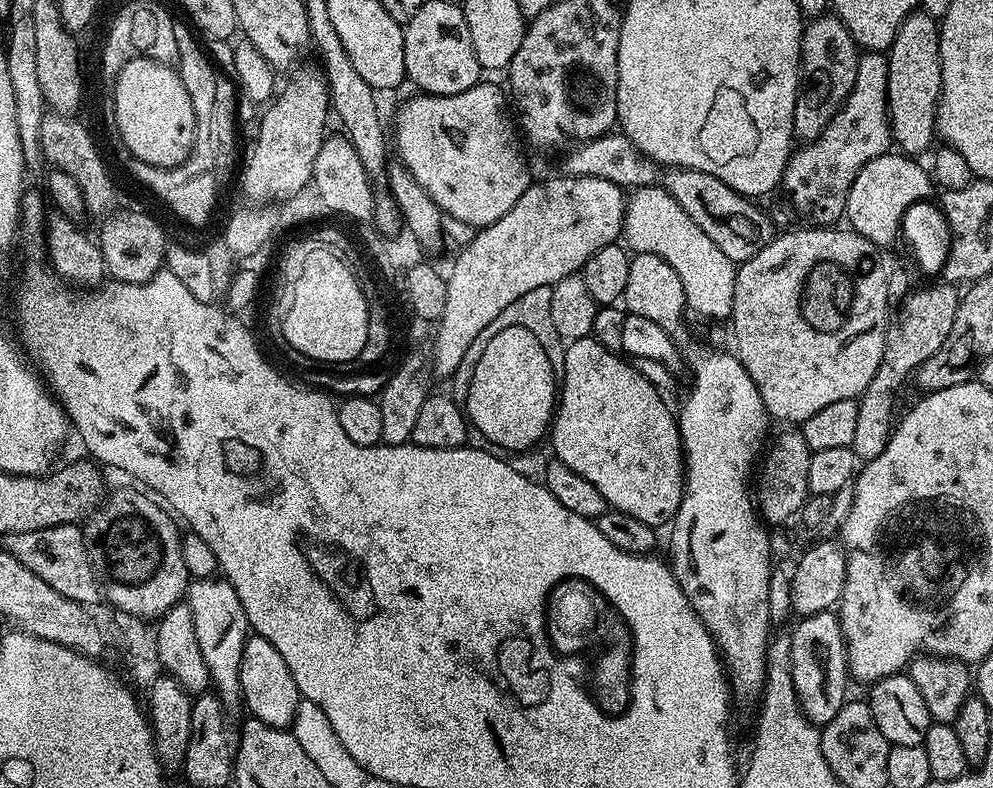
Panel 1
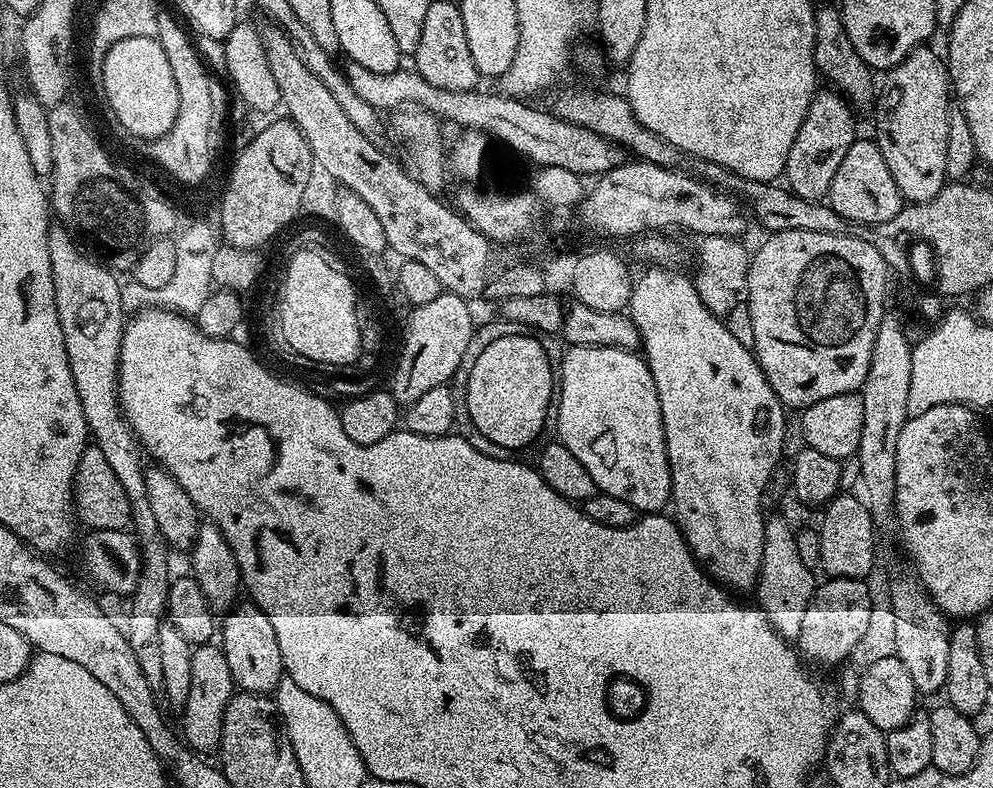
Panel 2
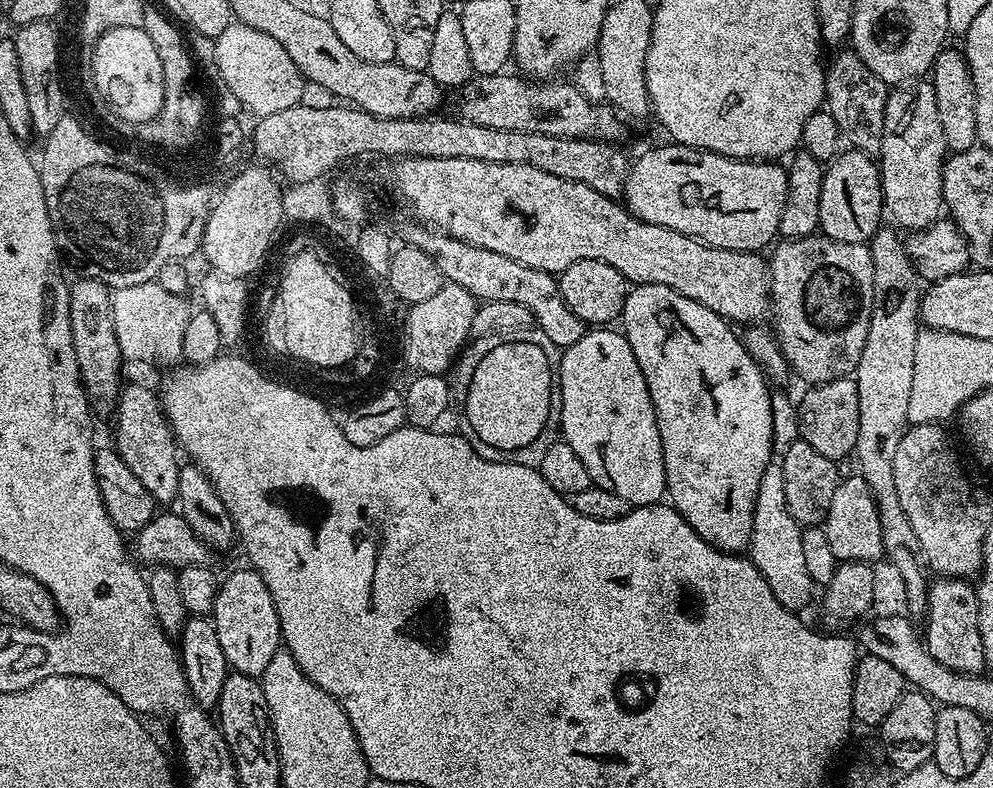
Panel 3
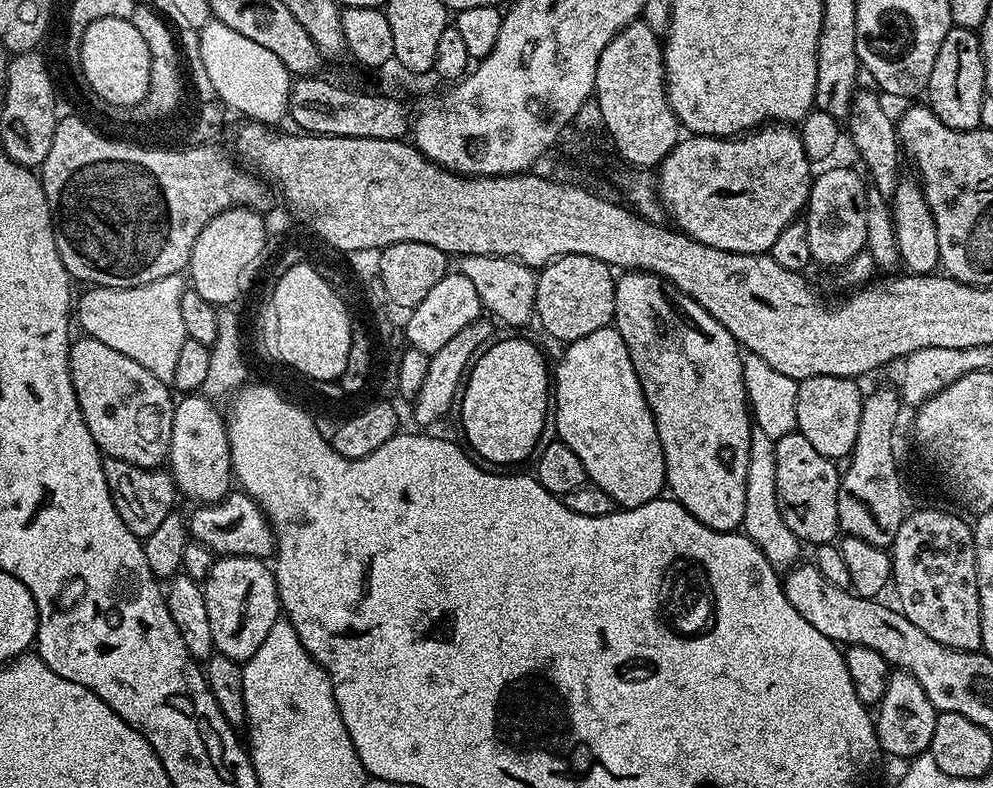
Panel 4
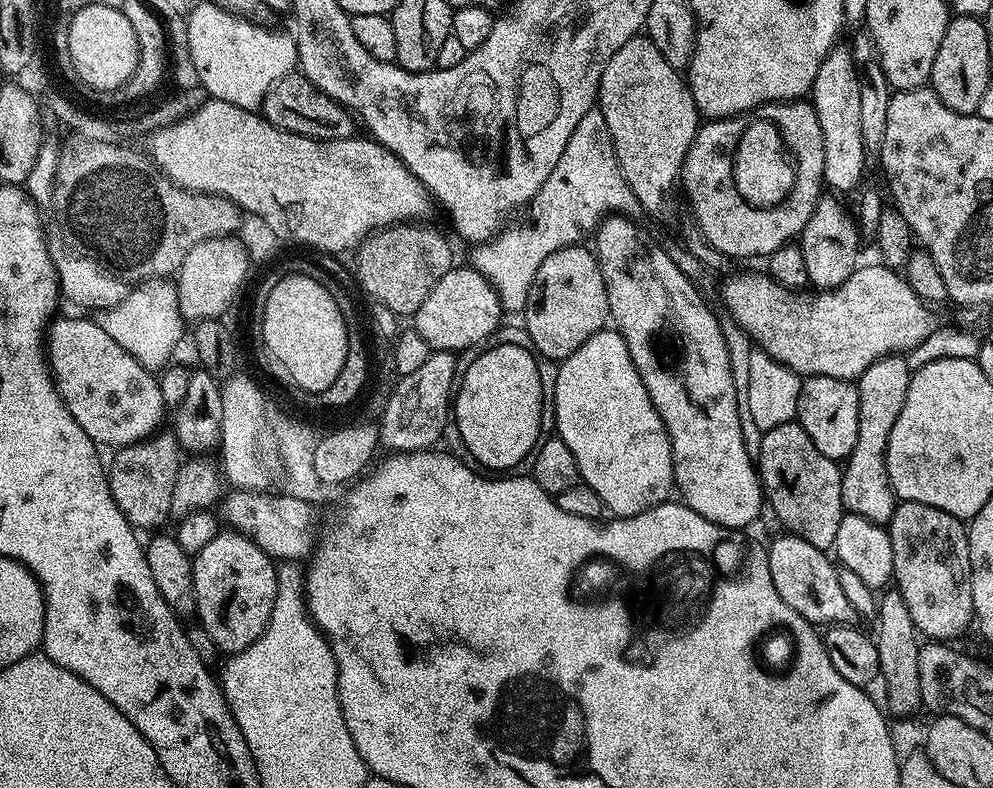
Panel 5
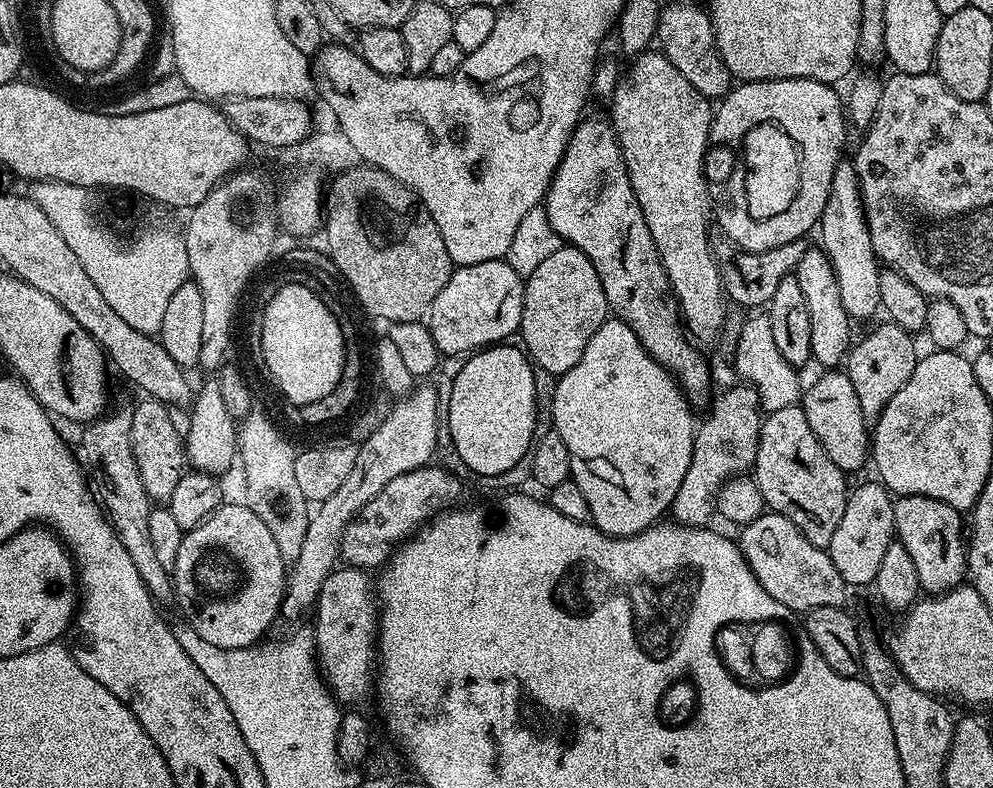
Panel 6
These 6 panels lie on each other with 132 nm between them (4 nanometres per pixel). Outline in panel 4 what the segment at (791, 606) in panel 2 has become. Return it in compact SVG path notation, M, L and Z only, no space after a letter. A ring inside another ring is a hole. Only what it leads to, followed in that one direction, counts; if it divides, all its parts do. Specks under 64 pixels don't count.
M756 434L752 437L753 457L746 466L746 514L742 531L749 536L766 554L766 558L777 570L787 570L801 559L802 542L782 522L782 514L778 510L778 482L776 481L776 445L767 437Z

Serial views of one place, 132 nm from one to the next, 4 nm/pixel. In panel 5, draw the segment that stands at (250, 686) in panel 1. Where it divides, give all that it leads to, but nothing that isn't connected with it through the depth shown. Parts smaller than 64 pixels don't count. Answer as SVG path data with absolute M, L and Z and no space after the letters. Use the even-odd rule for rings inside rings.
M235 530L220 531L214 538L214 542L202 546L202 550L192 556L194 594L196 595L195 615L200 616L199 627L208 631L221 653L231 654L246 650L260 637L262 630L266 630L270 622L270 614L274 610L276 570L277 565L273 557L266 555L248 536Z

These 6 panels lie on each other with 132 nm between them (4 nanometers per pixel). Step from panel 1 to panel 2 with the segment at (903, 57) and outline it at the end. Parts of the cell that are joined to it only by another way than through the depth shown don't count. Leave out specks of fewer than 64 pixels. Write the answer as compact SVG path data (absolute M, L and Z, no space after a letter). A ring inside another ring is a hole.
M921 46L915 48L902 62L898 62L898 66L887 69L883 76L878 88L878 99L874 105L874 113L876 112L874 139L882 150L882 158L886 158L886 166L890 166L890 174L894 174L894 182L901 196L905 201L914 204L924 203L934 198L946 183L946 130L950 111L948 65L945 57L941 53L939 56L932 46Z

